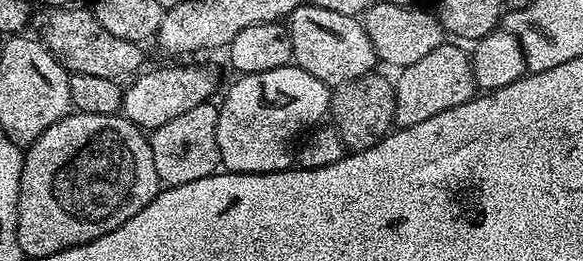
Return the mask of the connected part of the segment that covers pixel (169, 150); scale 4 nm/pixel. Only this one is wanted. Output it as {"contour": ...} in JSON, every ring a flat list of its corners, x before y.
{"contour":[[208,103,193,107,182,115,177,115,177,119,169,119,169,123,150,130,153,167,157,167,157,175,164,186,197,183,197,179,212,177,214,173,220,172,221,162,217,147,218,118,219,105]]}

